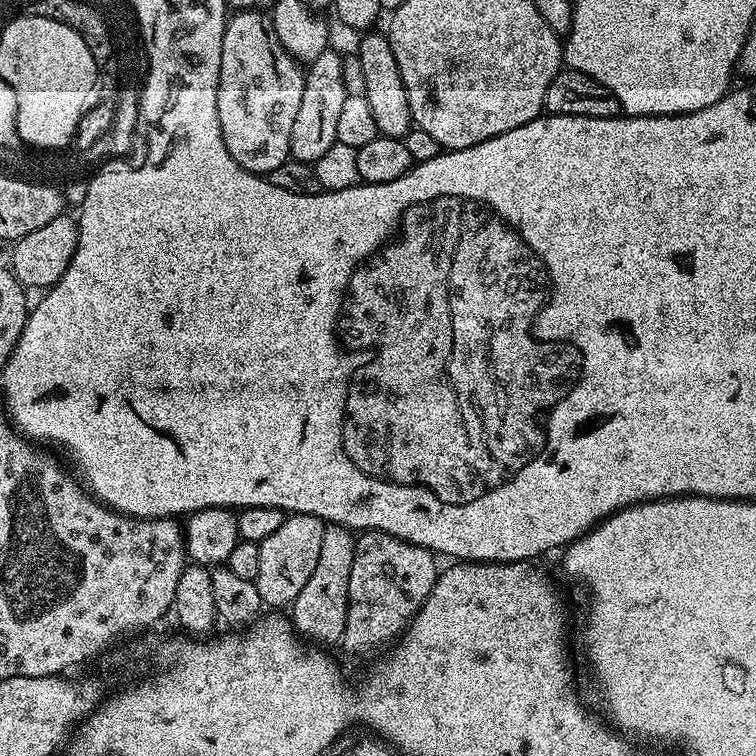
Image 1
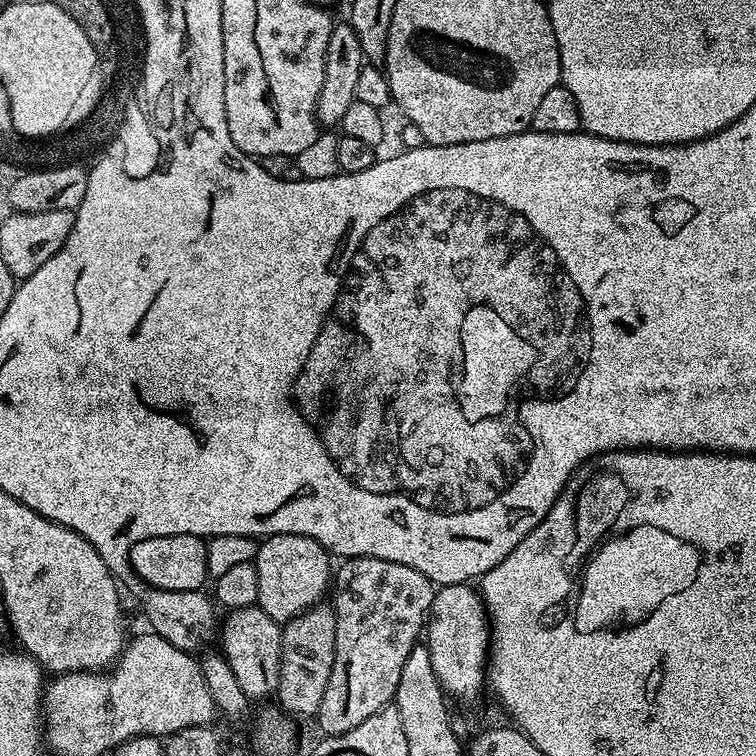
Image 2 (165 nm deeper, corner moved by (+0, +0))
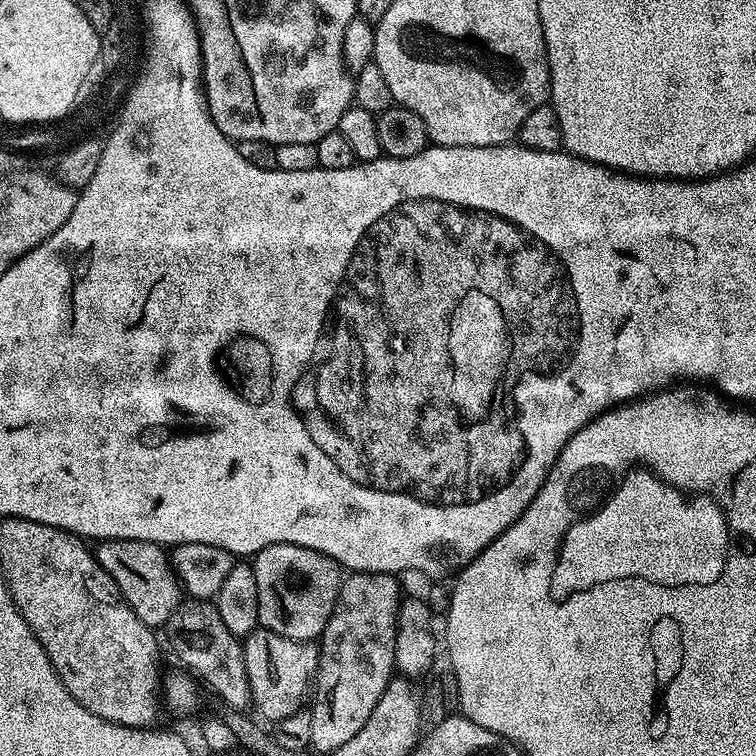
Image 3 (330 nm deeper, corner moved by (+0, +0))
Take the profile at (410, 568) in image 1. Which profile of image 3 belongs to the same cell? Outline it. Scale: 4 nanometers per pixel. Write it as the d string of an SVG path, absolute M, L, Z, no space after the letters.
M352 572L345 575L340 582L338 590L338 598L334 602L334 610L330 614L330 618L326 622L324 632L318 641L320 650L320 658L316 662L316 675L314 677L314 692L316 688L316 697L312 700L310 711L310 748L311 751L324 752L330 754L334 750L338 750L338 746L346 746L346 742L350 742L350 738L354 738L354 734L358 734L358 730L362 730L362 726L366 726L366 722L370 718L370 714L374 714L374 706L378 706L378 698L382 698L382 694L386 690L386 686L394 679L394 669L396 667L396 651L394 650L394 638L396 637L396 619L400 613L400 602L402 593L400 593L400 584L395 575L387 572Z

